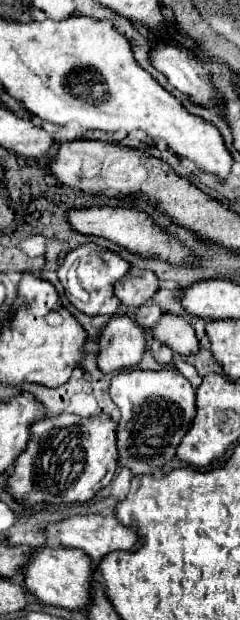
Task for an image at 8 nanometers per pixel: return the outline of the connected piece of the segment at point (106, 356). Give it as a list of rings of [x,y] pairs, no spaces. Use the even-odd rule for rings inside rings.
[[[112,316],[100,330],[96,366],[108,374],[122,368],[132,368],[144,354],[144,330],[130,316]]]

